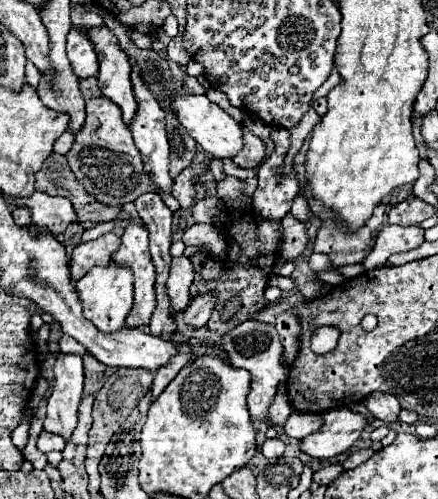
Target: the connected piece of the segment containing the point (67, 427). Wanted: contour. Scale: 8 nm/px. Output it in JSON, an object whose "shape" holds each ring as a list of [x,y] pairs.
{"shape":[[[58,353],[54,363],[54,389],[48,399],[48,415],[44,429],[62,435],[66,441],[78,421],[76,411],[82,399],[84,363],[80,355]]]}

